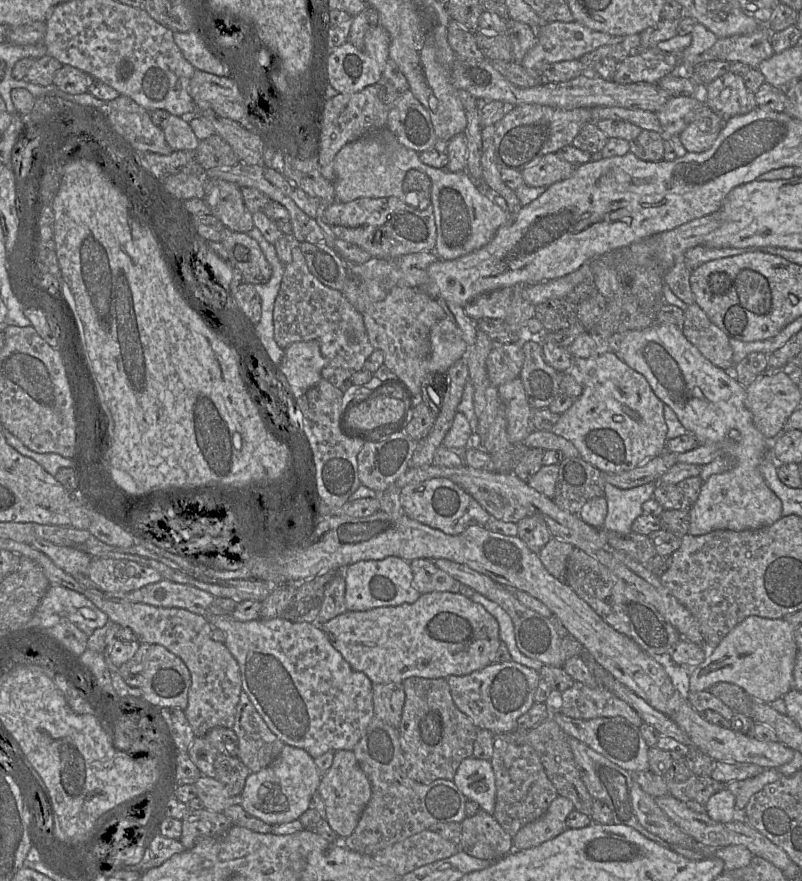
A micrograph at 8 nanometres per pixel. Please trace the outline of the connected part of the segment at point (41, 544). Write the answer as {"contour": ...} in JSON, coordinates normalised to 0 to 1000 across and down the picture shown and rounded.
{"contour":[[[42,613],[36,619],[60,631],[65,638],[87,653],[107,652],[115,632],[108,628],[56,613]]]}

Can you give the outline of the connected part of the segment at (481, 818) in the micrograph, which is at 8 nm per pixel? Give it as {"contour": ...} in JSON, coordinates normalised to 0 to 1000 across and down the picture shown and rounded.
{"contour":[[[600,919],[575,933],[572,963],[590,973],[616,977],[641,965],[640,950],[613,924]]]}

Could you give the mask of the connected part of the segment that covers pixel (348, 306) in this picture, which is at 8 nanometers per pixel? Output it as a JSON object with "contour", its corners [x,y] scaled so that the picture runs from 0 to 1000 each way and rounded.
{"contour":[[[373,278],[364,281],[364,296],[355,302],[342,344],[340,367],[342,386],[352,396],[368,388],[393,386],[398,389],[405,407],[400,427],[420,440],[429,440],[468,397],[460,387],[453,358],[425,330],[404,323],[387,309]]]}

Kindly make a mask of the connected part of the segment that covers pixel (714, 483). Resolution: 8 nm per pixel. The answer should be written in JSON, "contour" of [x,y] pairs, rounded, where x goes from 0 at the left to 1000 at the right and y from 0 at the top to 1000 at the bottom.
{"contour":[[[819,364],[800,375],[764,379],[757,388],[756,397],[764,398],[786,418],[805,429],[817,448],[842,468],[849,481],[857,490],[868,496],[872,504],[894,505],[898,518],[909,523],[908,533],[889,538],[877,547],[869,569],[859,578],[860,607],[872,608],[899,600],[944,600],[960,597],[975,587],[975,570],[958,553],[948,536],[948,527],[960,507],[960,502],[940,482],[938,470],[930,462],[930,440],[909,421],[880,407],[845,371]]]}

